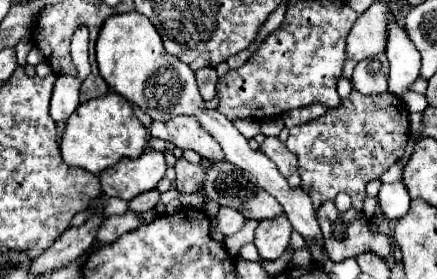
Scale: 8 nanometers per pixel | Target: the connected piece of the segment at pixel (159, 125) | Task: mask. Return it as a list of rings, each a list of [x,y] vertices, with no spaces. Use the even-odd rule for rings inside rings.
[[[176,116],[168,122],[152,122],[148,132],[152,138],[174,142],[182,150],[194,150],[210,162],[224,160],[222,148],[208,132],[204,132],[198,120],[192,120],[192,116]]]

